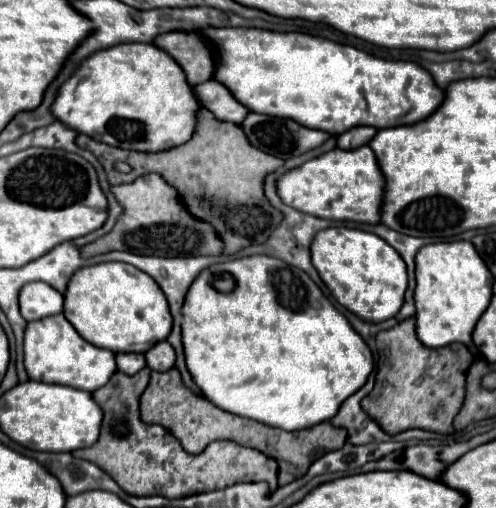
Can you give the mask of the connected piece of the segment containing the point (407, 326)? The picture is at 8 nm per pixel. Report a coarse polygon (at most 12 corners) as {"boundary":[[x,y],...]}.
{"boundary":[[416,318],[376,336],[368,416],[452,434],[472,354],[426,348]]}

